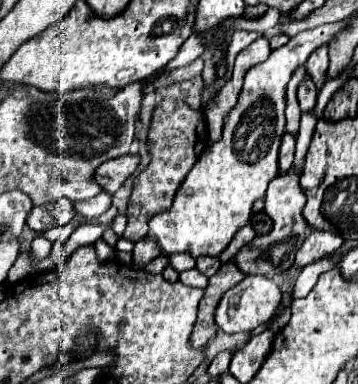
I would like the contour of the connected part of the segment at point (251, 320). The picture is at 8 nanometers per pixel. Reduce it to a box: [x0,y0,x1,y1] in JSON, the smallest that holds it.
[215,275,281,333]

